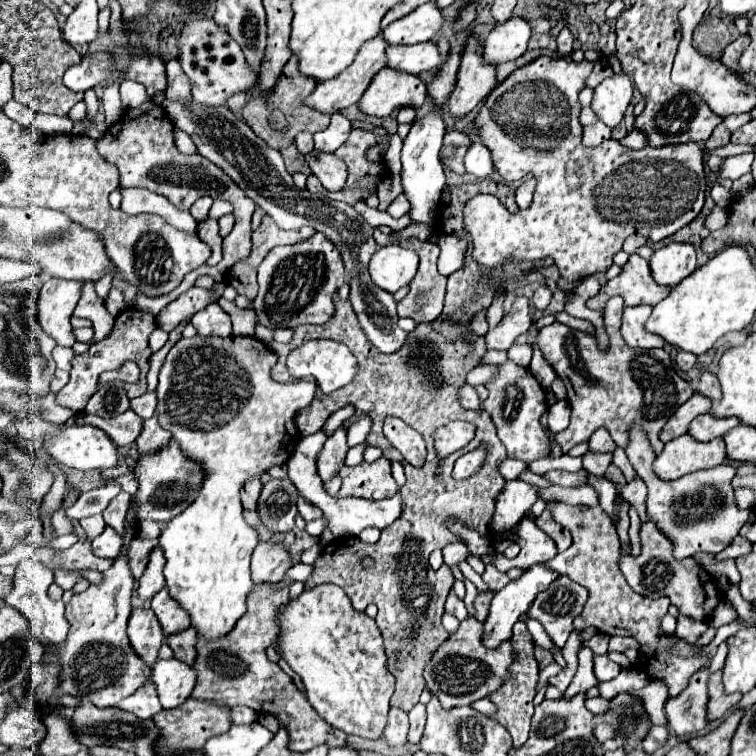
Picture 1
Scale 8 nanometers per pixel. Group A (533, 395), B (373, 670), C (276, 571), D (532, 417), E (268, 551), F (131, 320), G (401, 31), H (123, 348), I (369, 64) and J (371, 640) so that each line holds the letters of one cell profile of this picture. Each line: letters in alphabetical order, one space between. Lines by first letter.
A D
B J
C E
F H
G
I

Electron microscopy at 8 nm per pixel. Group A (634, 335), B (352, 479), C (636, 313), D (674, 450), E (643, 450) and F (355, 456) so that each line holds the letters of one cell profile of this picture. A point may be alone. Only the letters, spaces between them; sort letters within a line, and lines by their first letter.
A C
B
D
E
F

